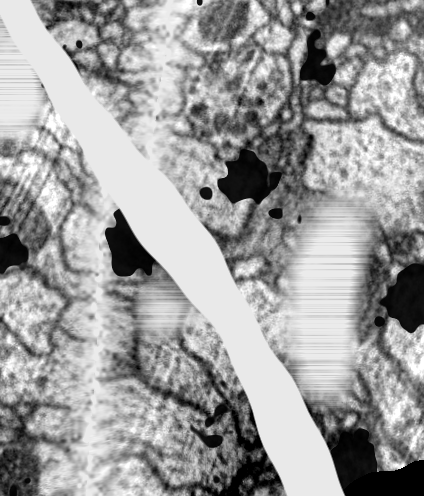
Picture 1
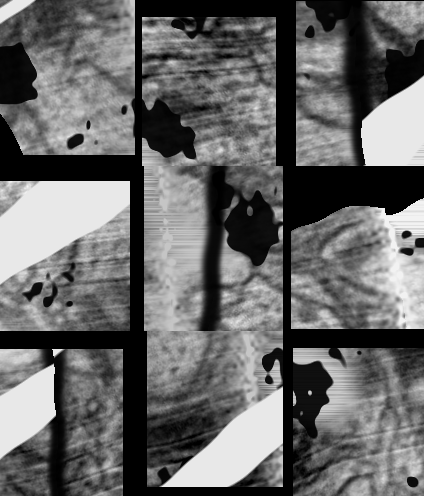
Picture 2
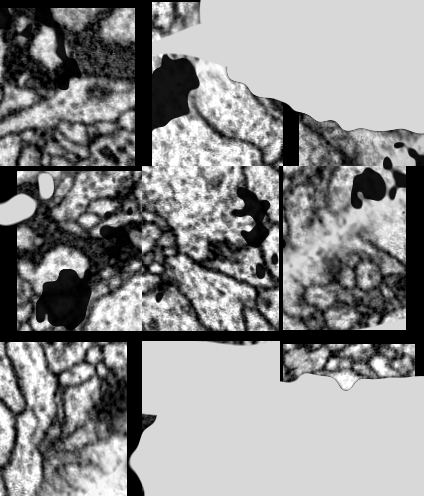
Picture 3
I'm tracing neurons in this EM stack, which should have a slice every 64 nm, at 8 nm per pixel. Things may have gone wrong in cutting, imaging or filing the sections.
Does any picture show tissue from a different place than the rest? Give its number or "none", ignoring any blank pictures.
none

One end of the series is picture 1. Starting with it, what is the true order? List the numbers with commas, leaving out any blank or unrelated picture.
1, 2, 3

